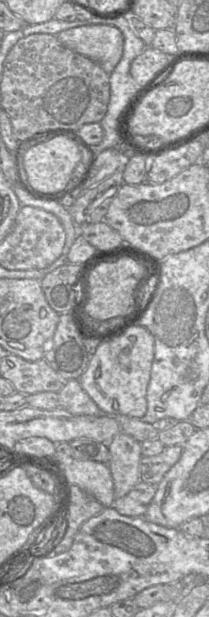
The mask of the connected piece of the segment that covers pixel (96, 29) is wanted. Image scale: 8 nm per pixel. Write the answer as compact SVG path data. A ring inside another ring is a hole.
M112 25L79 26L61 31L56 37L63 46L98 63L108 74L123 55L123 34Z

